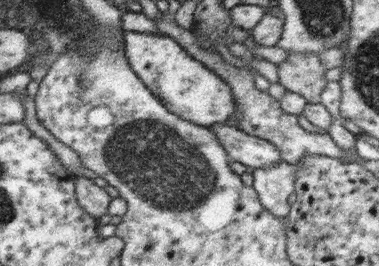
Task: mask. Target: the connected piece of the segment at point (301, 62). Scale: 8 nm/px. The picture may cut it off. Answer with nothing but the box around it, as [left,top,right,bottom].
[276,52,326,104]

